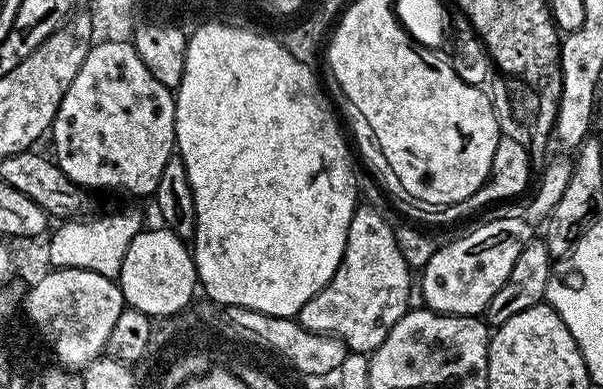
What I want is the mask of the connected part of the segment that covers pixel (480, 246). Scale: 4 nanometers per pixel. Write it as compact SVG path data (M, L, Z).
M504 215L501 219L492 219L465 235L453 238L447 245L440 247L434 257L422 269L419 276L422 285L424 307L443 315L483 316L490 305L490 297L502 289L518 253L526 244L533 242L532 227L520 215Z

